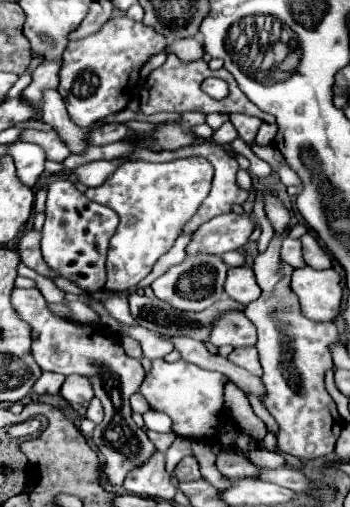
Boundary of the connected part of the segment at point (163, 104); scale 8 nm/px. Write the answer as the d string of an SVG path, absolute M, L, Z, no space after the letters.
M169 54L167 56L167 62L153 70L149 74L149 78L145 80L143 84L143 94L141 96L141 112L143 114L157 114L157 112L187 112L187 110L197 110L197 112L203 112L203 114L211 114L211 112L225 112L225 114L231 114L231 112L245 112L249 116L257 116L261 118L263 122L275 122L275 116L271 114L261 114L263 110L259 110L240 88L233 75L228 72L224 67L215 70L215 77L223 79L228 83L230 88L230 94L223 100L213 100L209 98L203 90L201 90L201 84L205 78L211 76L211 70L207 66L205 60L193 60L193 62L183 62L177 54Z

